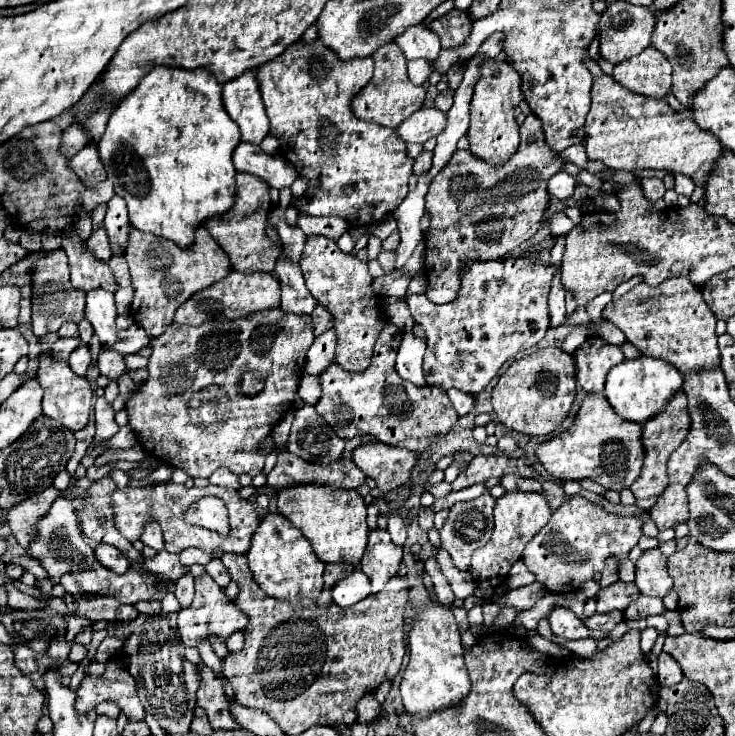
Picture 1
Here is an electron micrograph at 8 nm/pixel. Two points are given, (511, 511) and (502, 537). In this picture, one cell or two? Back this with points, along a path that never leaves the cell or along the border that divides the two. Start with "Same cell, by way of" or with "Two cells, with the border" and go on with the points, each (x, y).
Same cell, by way of (508, 525)

